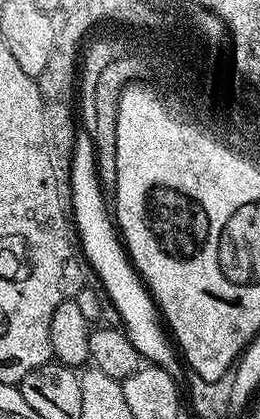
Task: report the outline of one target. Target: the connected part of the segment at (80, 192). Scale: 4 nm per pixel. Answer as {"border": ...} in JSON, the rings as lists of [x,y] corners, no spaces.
{"border":[[[81,160],[74,161],[70,214],[74,219],[74,230],[78,235],[83,257],[90,270],[90,265],[92,265],[93,272],[100,277],[99,285],[111,309],[113,306],[120,313],[120,318],[124,321],[122,330],[132,341],[141,359],[147,360],[153,366],[161,366],[166,372],[175,375],[178,370],[176,367],[177,351],[166,333],[166,326],[156,302],[148,293],[148,287],[145,286],[143,278],[136,273],[136,268],[126,253],[126,247],[114,225],[114,218],[109,207],[108,210],[104,207],[104,195],[106,194],[101,187],[97,167],[92,167],[90,163],[81,162]]]}

